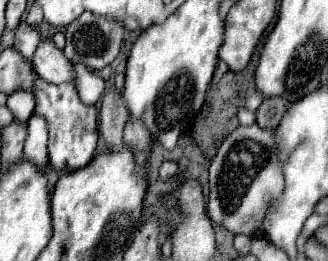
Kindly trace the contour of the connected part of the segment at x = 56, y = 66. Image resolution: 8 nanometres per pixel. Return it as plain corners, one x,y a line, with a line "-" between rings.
42,37
38,49
32,57
34,69
40,79
48,83
68,83
72,81
72,63
66,59
64,51
54,45
50,37

